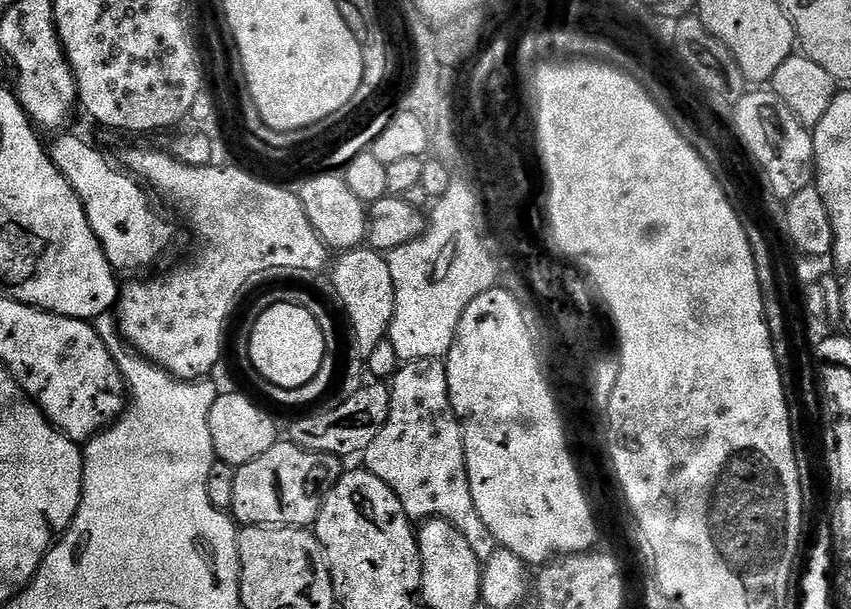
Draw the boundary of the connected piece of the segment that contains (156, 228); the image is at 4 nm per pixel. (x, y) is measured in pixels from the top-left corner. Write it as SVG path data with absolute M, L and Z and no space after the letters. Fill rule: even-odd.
M60 134L50 144L54 166L70 182L74 194L82 202L82 210L90 222L90 230L98 238L108 259L108 265L117 273L144 274L156 264L156 259L172 244L172 224L156 212L148 201L149 189L127 168L116 164L104 152L87 144L80 136ZM148 191L148 192L147 192Z

